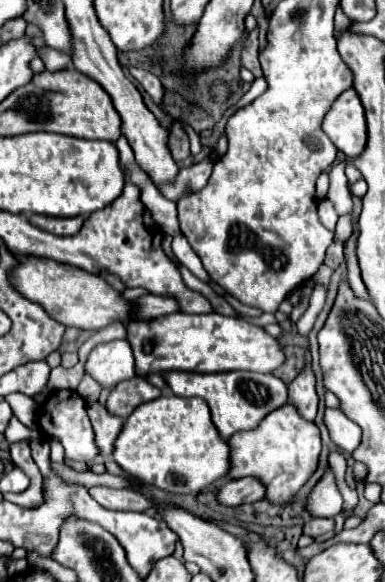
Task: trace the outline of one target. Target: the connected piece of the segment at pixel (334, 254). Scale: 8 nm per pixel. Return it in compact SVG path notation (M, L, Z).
M333 240L333 244L327 248L327 254L325 254L325 266L331 268L331 270L337 270L339 264L343 262L343 244Z

